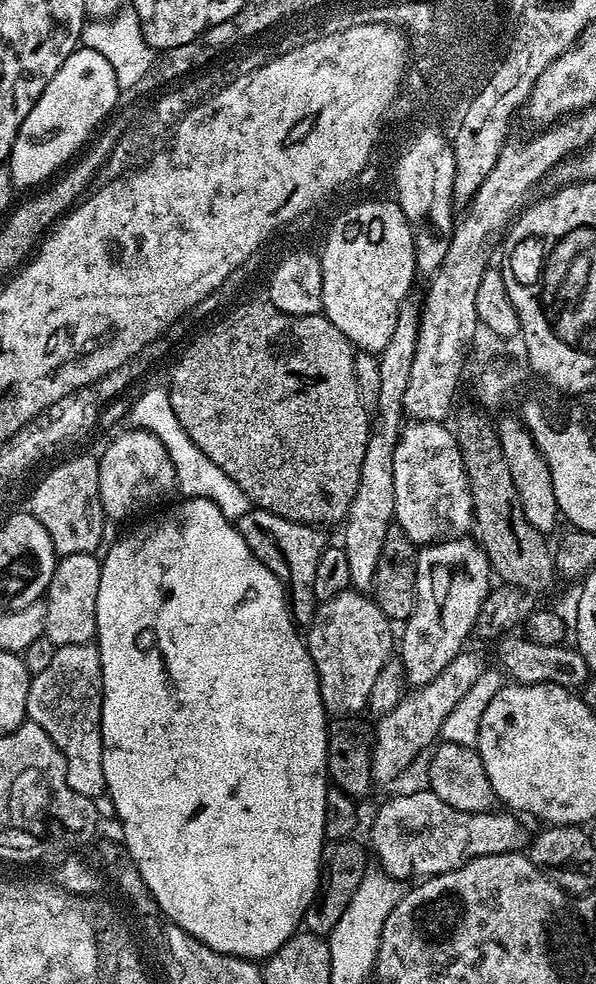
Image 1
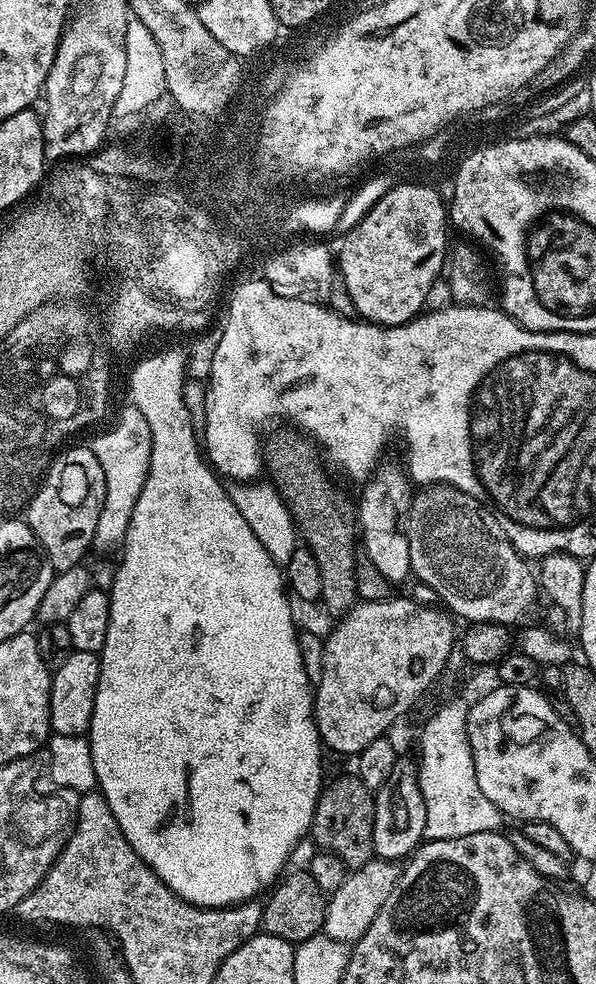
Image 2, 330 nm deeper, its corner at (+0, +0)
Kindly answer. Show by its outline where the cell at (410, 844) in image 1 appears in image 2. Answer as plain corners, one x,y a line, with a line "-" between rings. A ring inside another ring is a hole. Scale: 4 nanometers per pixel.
379,858
370,859
362,867
351,869
342,884
328,896
323,935
349,946
360,940
362,934
370,930
370,922
374,922
378,910
382,910
386,898
390,898
390,890
394,890
401,871
397,861

